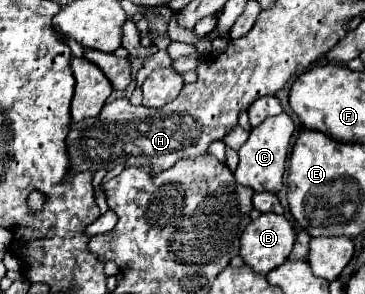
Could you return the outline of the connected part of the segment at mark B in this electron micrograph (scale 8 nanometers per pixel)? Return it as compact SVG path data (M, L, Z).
M267 212L251 220L241 236L243 262L257 274L267 274L283 264L293 248L295 230L285 216Z

